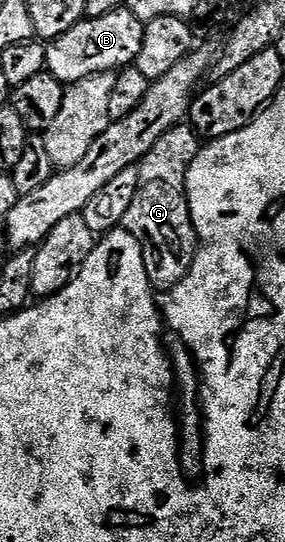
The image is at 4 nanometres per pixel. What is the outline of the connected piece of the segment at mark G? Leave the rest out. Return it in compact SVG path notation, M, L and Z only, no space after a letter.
M187 123L172 128L141 158L140 185L134 194L130 210L126 210L123 227L134 234L142 246L146 274L153 289L171 290L180 285L196 256L198 241L196 227L192 225L192 211L188 205L188 171L200 153L201 137Z

